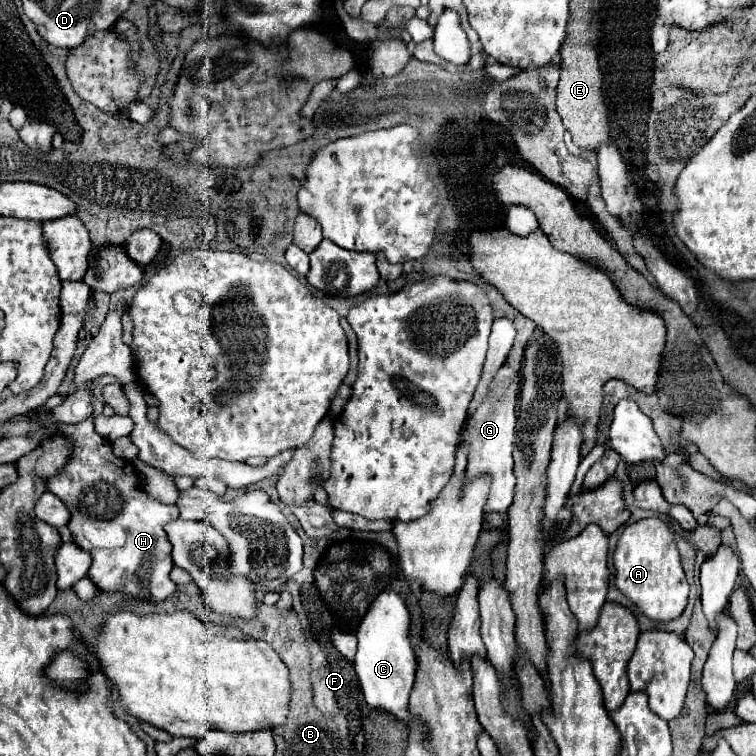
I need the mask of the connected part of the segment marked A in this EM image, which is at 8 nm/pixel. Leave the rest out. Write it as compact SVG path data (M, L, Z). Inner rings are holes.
M659 517L641 519L625 527L617 543L613 563L617 569L615 581L619 591L623 591L649 619L673 621L685 611L689 597L689 583L681 567L673 531Z

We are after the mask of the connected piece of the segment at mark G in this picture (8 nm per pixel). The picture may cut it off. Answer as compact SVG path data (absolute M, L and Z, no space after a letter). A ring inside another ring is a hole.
M503 365L495 379L491 381L489 393L485 401L479 405L475 415L469 419L469 423L463 427L461 443L469 445L469 467L467 467L467 479L475 479L481 475L491 475L491 491L485 505L485 513L497 511L507 513L511 501L513 501L513 489L515 489L515 475L513 475L513 443L515 443L515 405L517 405L517 393L523 385L523 377L519 371L515 371L511 365Z

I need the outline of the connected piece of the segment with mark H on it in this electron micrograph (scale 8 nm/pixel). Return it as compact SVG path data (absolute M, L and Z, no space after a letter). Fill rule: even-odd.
M93 419L57 427L51 437L57 435L71 437L75 451L69 465L51 477L47 487L71 511L69 529L75 535L75 545L93 557L89 579L101 591L119 591L151 603L171 597L175 593L175 583L169 577L173 569L171 543L163 527L179 517L177 505L161 503L141 489L133 463L113 455L111 441L95 431Z

